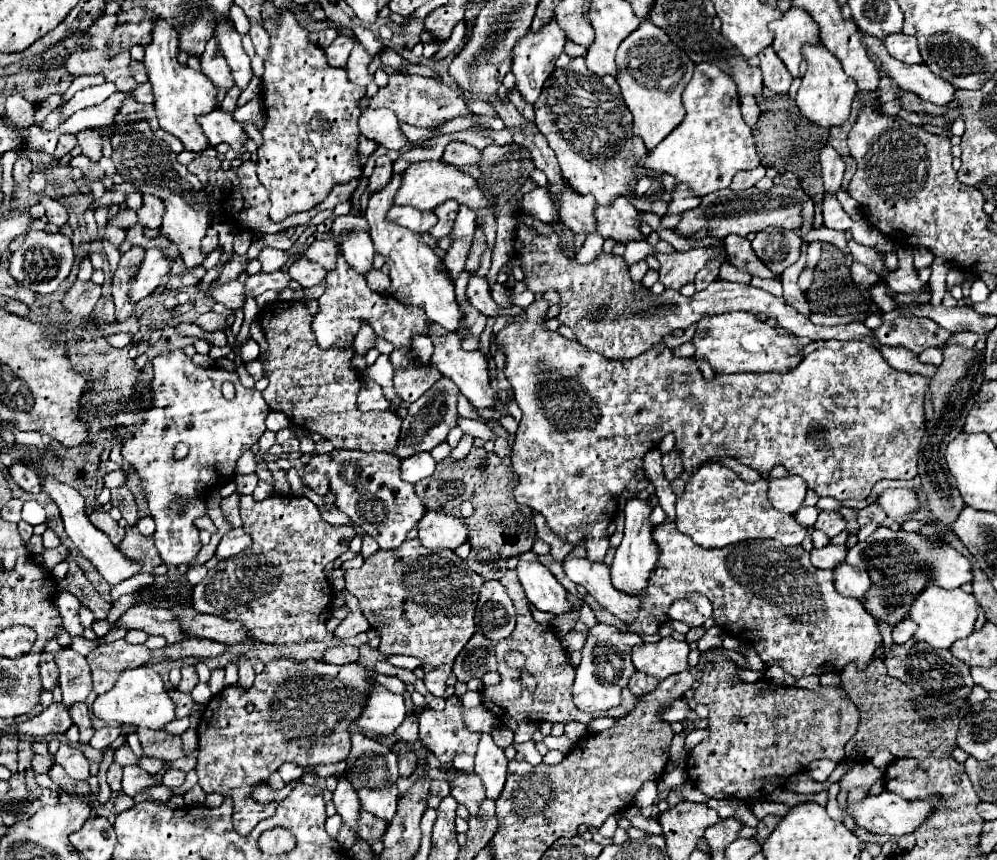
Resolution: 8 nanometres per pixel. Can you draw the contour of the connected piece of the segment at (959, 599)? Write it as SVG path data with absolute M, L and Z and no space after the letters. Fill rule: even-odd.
M929 585L921 593L917 593L909 609L909 619L917 625L913 639L923 641L935 649L949 649L953 641L965 639L973 631L973 625L977 619L977 607L979 605L971 593L965 593L961 589L945 591L941 587Z

